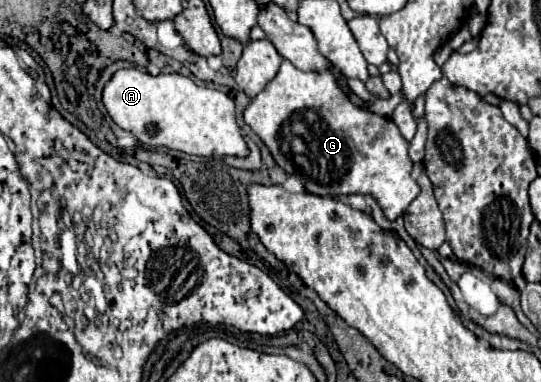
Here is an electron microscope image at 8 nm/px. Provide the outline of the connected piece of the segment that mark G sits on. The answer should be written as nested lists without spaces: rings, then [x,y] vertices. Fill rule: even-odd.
[[[284,60],[276,78],[244,110],[244,122],[268,146],[276,164],[302,180],[310,194],[370,194],[388,220],[402,216],[420,194],[410,176],[408,142],[396,124],[354,106],[330,70],[304,72]]]

